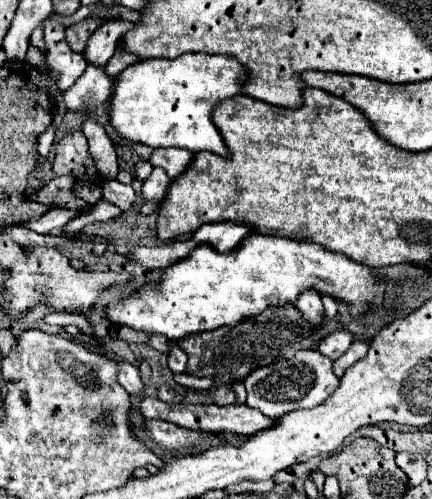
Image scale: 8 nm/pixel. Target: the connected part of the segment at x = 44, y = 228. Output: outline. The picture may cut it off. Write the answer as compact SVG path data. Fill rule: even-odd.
M59 208L59 210L49 210L45 216L41 216L39 220L27 220L27 222L19 222L17 226L23 226L23 228L29 228L29 230L33 230L33 232L37 232L37 234L49 234L51 230L55 230L55 228L61 228L65 222L69 222L69 220L73 220L73 216L79 216L81 212L85 212L87 208L83 208L83 210L79 210L79 212L73 212L73 210L63 210L63 208Z

